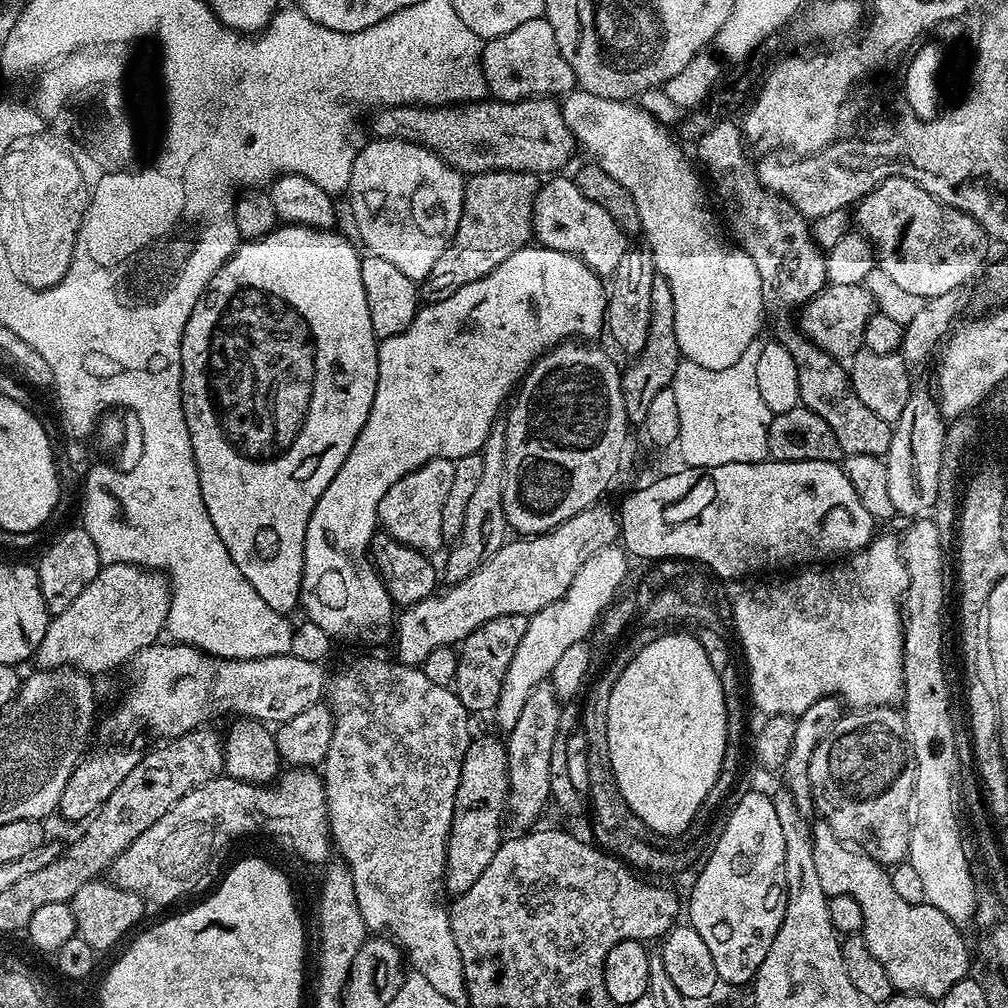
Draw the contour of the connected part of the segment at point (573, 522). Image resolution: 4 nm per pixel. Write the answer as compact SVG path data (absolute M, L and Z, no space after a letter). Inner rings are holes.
M597 502L592 507L574 514L574 518L562 522L557 528L551 528L549 532L541 532L539 536L509 539L482 567L474 570L474 574L470 574L464 580L455 581L448 586L452 588L446 589L445 592L437 591L422 602L403 609L394 624L395 659L401 664L423 665L423 660L431 652L436 652L447 644L459 645L474 629L482 626L490 618L514 612L531 614L550 606L550 602L562 598L562 594L570 590L580 565L586 563L598 550L617 543L620 536L617 513L613 509L611 512L610 509L603 508L602 505L603 503Z

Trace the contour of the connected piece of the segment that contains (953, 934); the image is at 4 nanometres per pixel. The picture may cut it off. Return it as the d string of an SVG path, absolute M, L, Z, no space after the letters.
M817 819L815 826L811 829L814 850L814 867L818 870L818 878L822 882L822 890L828 897L853 896L862 906L864 918L864 941L868 944L870 954L878 962L882 962L884 972L887 973L893 989L900 994L915 994L927 996L930 1000L939 1001L948 992L950 986L965 979L968 972L968 944L964 941L961 929L942 910L938 910L931 904L911 904L900 897L898 890L894 890L891 871L881 866L872 856L867 856L859 848L848 843L847 840L829 826L828 821Z

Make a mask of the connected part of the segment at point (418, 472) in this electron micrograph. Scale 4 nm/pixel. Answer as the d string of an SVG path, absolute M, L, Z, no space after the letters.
M427 460L422 467L406 474L382 498L376 508L378 524L383 531L388 532L395 540L406 546L416 548L419 552L433 554L440 547L445 547L446 541L442 534L442 506L446 503L446 493L454 483L454 463L451 460Z

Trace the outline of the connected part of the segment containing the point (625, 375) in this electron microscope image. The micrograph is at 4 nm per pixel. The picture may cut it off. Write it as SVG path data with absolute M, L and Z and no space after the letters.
M657 275L654 278L654 291L650 294L650 330L642 350L631 357L632 365L623 369L620 385L624 391L624 405L628 415L628 423L632 426L643 425L646 410L650 410L650 402L658 395L658 390L669 387L681 362L678 338L674 334L674 294L667 277Z

